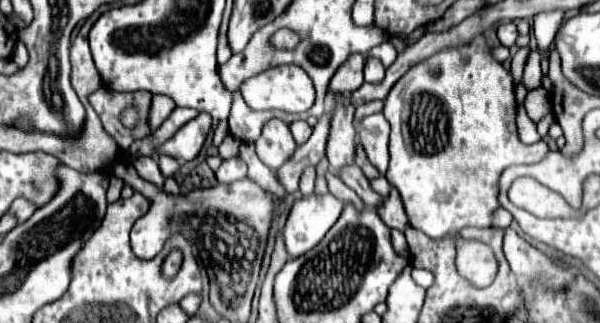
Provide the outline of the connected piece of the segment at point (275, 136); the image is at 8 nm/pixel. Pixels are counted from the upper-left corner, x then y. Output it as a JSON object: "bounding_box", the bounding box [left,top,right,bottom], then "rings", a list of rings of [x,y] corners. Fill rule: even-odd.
{"bounding_box":[256,119,296,169],"rings":[[[270,119],[256,139],[256,155],[270,169],[278,169],[296,149],[290,127],[280,119]]]}

